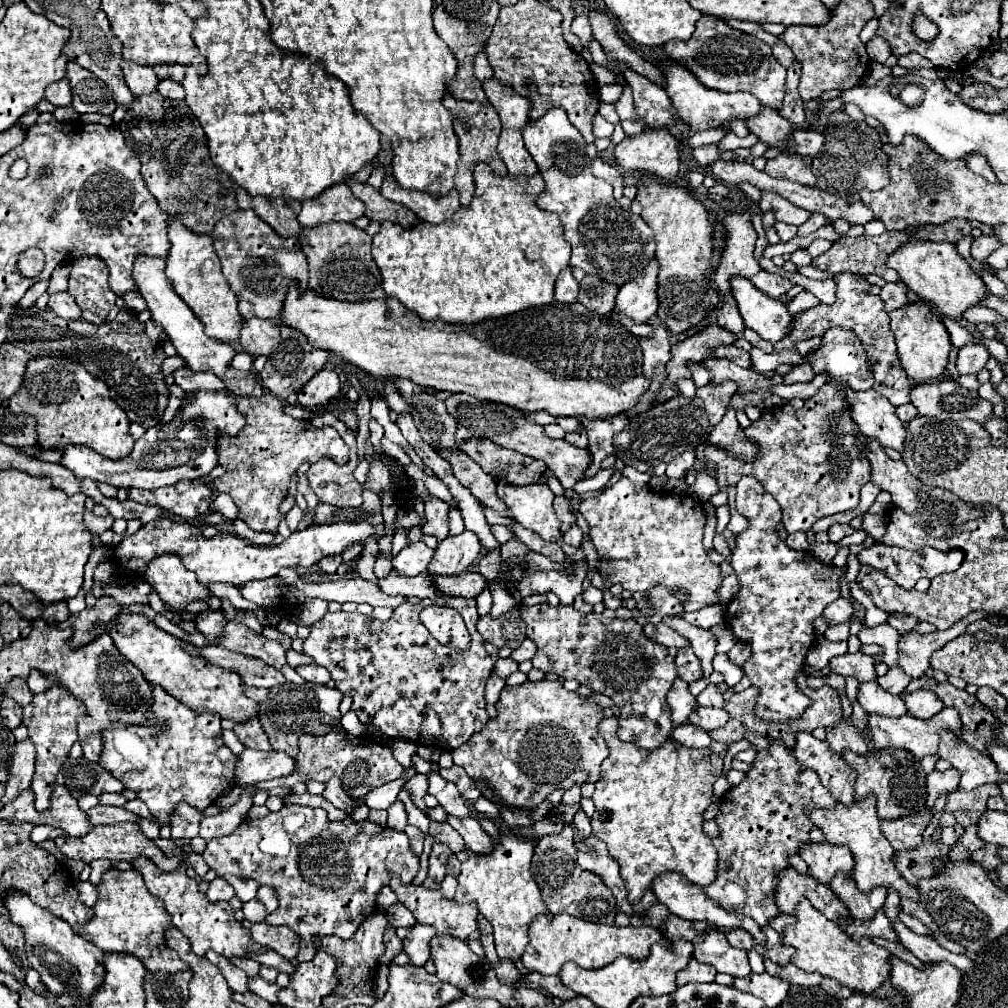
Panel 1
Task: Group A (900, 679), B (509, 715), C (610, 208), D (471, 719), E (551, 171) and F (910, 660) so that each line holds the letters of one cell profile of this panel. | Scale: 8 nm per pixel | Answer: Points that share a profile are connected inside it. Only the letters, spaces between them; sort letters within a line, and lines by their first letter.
A
B
C E
D
F

